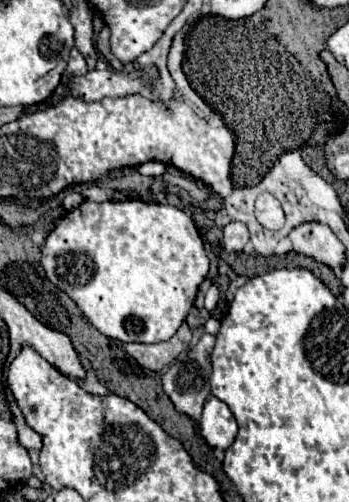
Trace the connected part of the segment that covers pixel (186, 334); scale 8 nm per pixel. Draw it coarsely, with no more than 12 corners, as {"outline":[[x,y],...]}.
{"outline":[[187,324],[159,344],[125,344],[145,370],[169,366],[191,342]]}

